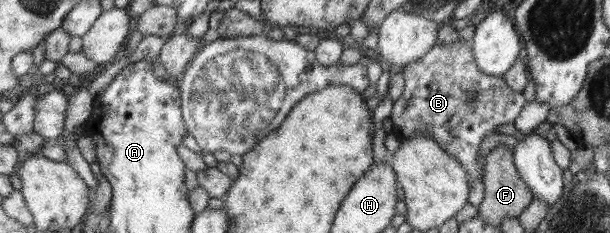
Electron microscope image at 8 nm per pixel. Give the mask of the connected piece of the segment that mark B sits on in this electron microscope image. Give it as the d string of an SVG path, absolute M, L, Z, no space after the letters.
M466 41L448 43L448 46L442 46L437 42L418 62L408 64L401 73L406 84L402 96L393 102L390 118L392 133L402 142L412 134L422 132L424 136L434 139L450 156L453 156L466 169L469 179L473 180L478 176L483 178L485 158L476 161L480 143L487 135L496 132L498 126L516 121L527 102L523 94L510 90L503 78L480 72L474 62L469 42Z

